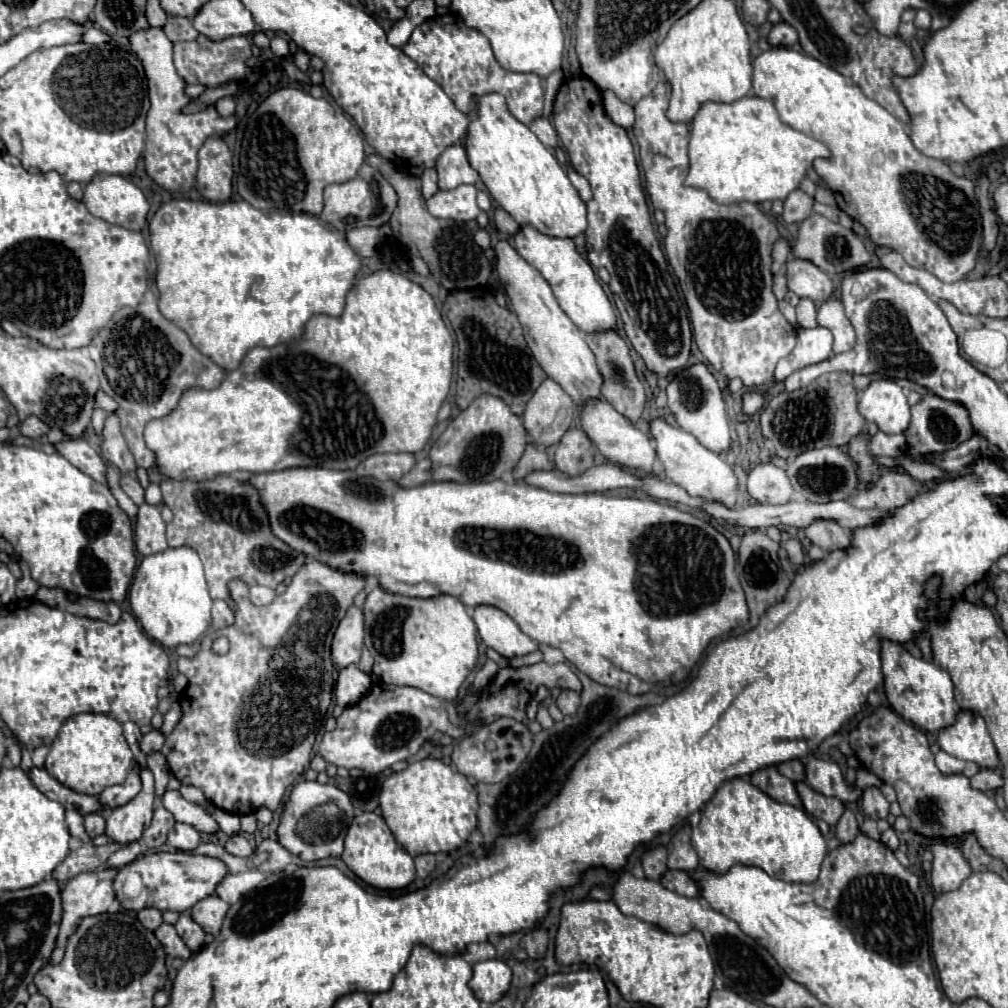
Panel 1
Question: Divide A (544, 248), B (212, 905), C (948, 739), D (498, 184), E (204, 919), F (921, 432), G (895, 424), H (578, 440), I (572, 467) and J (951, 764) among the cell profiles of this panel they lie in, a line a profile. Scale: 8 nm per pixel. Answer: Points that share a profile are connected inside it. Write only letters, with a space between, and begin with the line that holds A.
A
B E
C
D
F
G
H I
J

